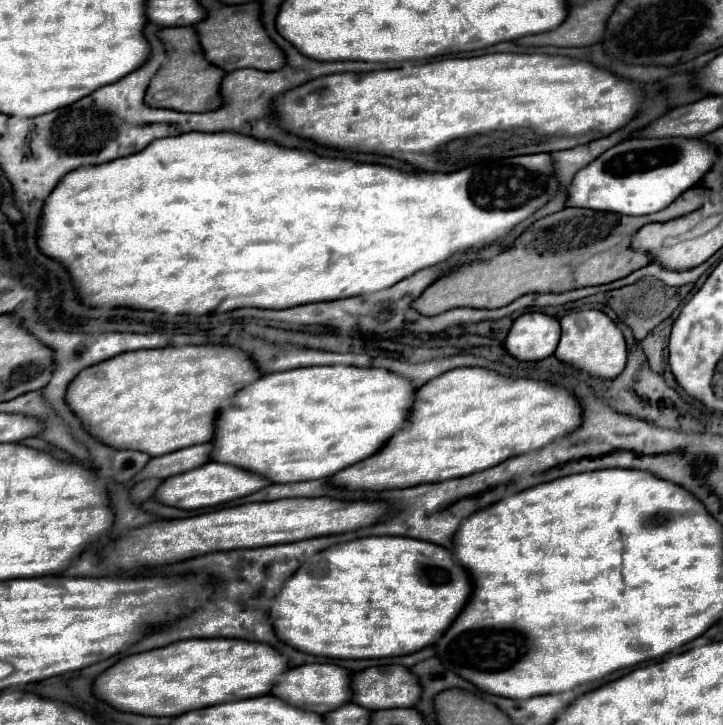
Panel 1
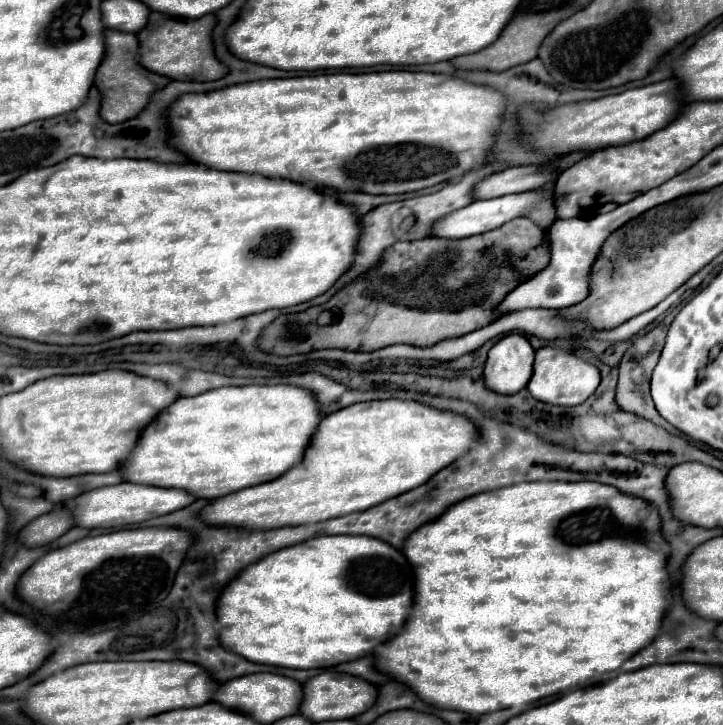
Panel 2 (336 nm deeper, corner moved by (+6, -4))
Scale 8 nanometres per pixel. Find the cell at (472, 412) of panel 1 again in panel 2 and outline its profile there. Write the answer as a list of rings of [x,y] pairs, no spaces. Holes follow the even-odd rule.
[[[374,400],[352,404],[322,418],[316,434],[312,434],[312,446],[308,446],[308,454],[304,454],[304,462],[300,462],[296,470],[288,470],[288,474],[284,474],[284,478],[276,478],[276,482],[264,482],[264,486],[252,486],[252,490],[240,490],[240,494],[228,494],[228,498],[212,500],[200,510],[200,518],[208,526],[266,530],[272,526],[300,526],[346,516],[350,512],[362,512],[372,508],[370,504],[376,506],[388,498],[404,494],[404,490],[408,492],[424,484],[444,466],[468,452],[470,442],[476,438],[476,426],[468,418],[452,412],[440,412],[412,400]]]

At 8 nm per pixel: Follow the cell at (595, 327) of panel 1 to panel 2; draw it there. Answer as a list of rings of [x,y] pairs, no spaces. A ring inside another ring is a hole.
[[[544,346],[536,352],[534,374],[532,374],[526,390],[532,394],[532,398],[546,402],[546,404],[578,406],[594,394],[598,384],[600,384],[600,372],[594,364],[590,364],[590,362],[586,362],[586,360],[574,356],[574,354],[568,354],[564,350]]]

